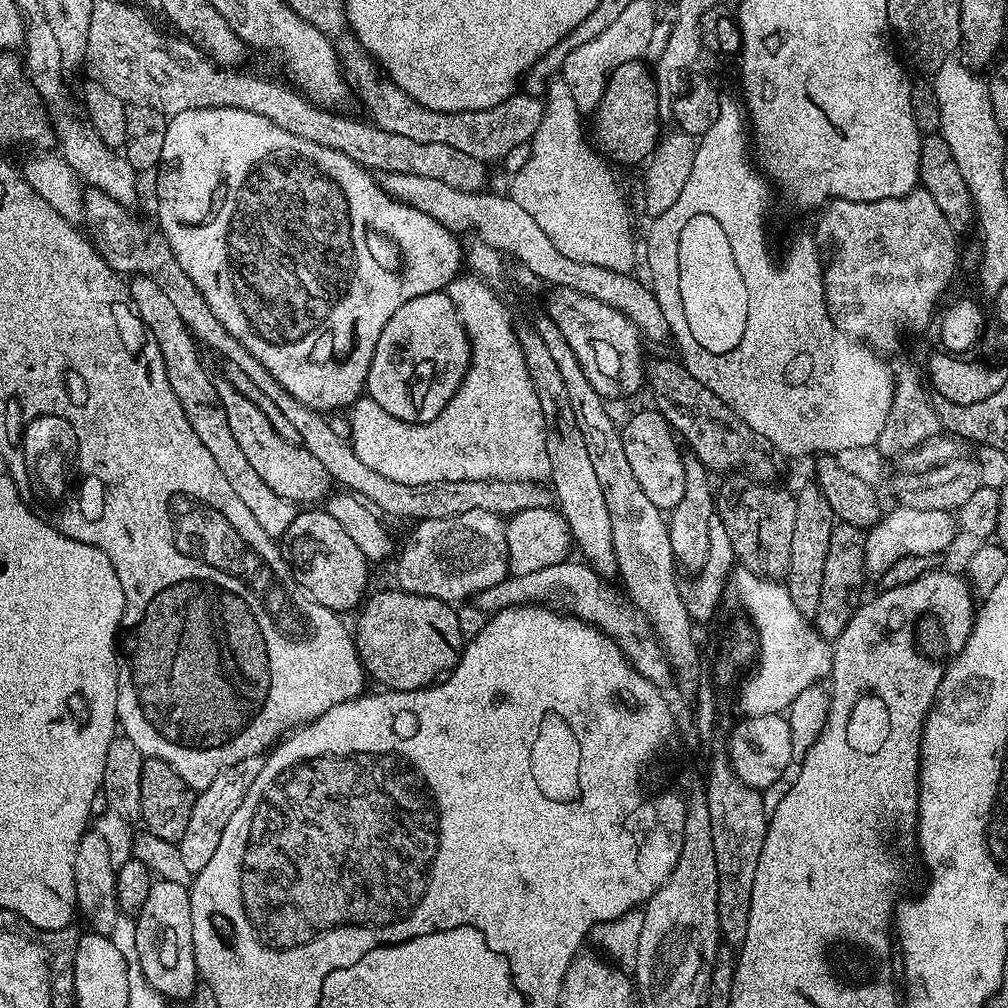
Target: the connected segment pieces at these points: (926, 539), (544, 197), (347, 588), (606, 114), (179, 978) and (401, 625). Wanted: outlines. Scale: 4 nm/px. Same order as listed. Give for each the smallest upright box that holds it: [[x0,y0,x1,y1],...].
[[864,506,958,578],[510,78,638,273],[279,510,370,614],[594,59,662,165],[134,879,198,1001],[354,590,466,692]]

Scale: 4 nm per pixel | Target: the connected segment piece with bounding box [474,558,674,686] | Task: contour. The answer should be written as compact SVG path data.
M569 558L560 564L534 570L534 574L521 576L509 574L502 582L479 592L474 604L485 614L495 614L503 608L514 608L518 604L535 604L574 616L578 620L583 620L585 624L593 624L597 630L606 633L611 640L615 640L628 664L638 674L642 674L642 678L646 678L654 685L664 686L668 679L673 679L674 673L664 657L664 652L660 649L651 622L626 595L619 591L616 593L608 585L611 583L606 582L605 577L597 575L587 562L575 559Z

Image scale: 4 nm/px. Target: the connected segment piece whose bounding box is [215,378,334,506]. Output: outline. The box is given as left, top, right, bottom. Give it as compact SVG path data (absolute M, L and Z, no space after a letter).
M227 378L217 379L215 386L218 398L226 410L226 423L229 424L246 462L250 462L250 467L262 477L262 482L266 482L266 486L270 486L274 494L290 498L290 502L298 506L319 505L316 503L320 499L321 503L334 488L332 475L326 470L326 466L322 466L322 462L318 462L318 458L314 458L314 454L310 454L310 450L306 450L303 444L284 440L277 434L274 426L270 426L270 418L266 418L266 414L262 414L262 410L258 410L254 402L247 400Z

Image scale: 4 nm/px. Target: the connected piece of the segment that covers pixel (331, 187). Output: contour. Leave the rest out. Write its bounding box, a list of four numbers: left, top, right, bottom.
[156,108,466,414]

